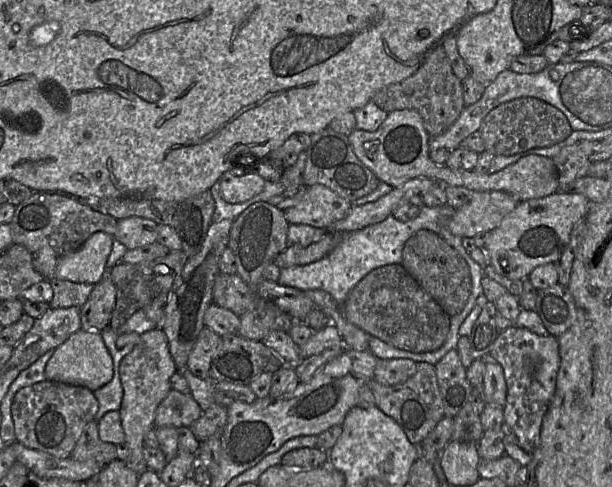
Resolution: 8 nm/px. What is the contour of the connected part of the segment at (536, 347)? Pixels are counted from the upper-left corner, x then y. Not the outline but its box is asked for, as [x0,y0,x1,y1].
[488,324,560,447]

